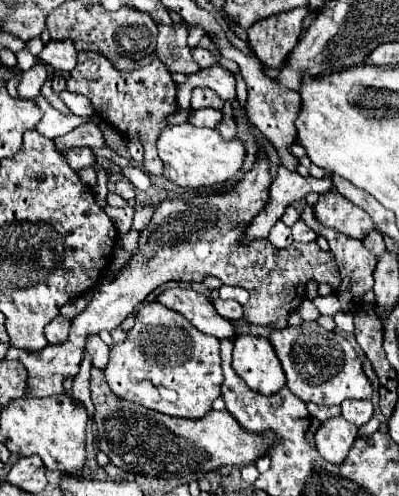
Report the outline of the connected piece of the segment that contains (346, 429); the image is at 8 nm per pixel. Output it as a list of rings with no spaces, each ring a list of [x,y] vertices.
[[[343,417],[321,421],[321,425],[315,431],[317,451],[329,463],[343,463],[343,459],[347,459],[347,453],[355,443],[355,437],[357,427],[353,423],[347,423]]]

